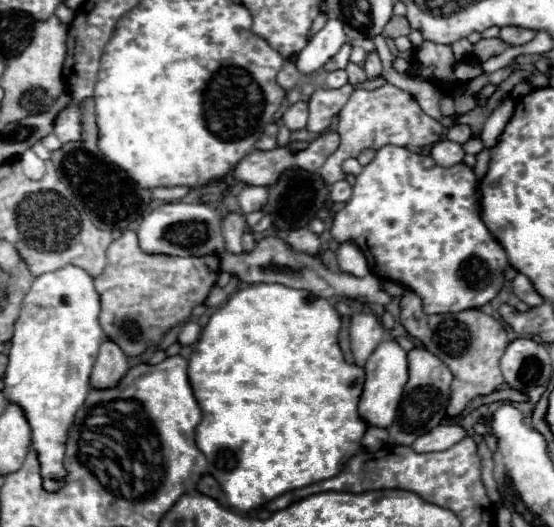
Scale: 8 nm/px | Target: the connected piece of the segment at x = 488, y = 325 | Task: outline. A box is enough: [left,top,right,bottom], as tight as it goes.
[400,290,508,418]

